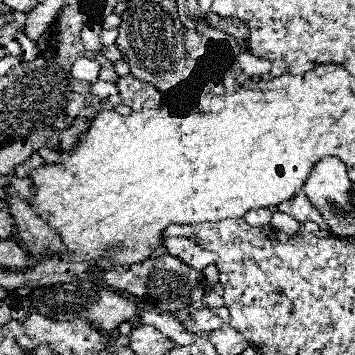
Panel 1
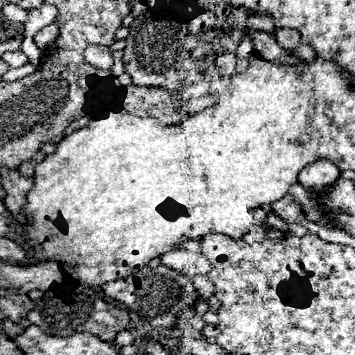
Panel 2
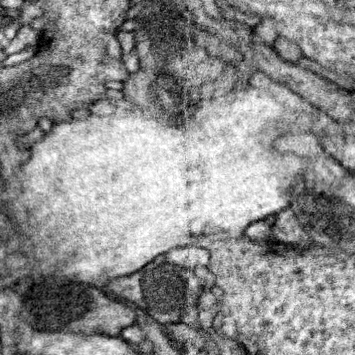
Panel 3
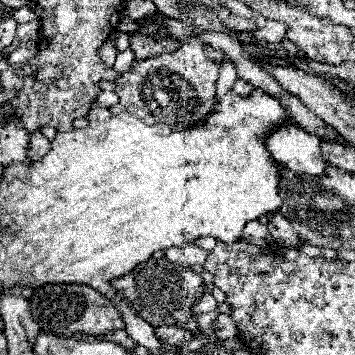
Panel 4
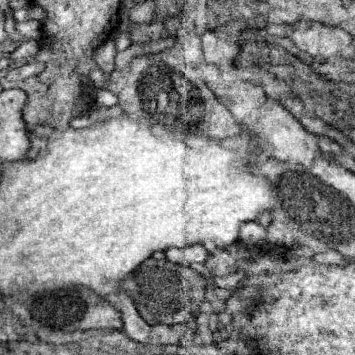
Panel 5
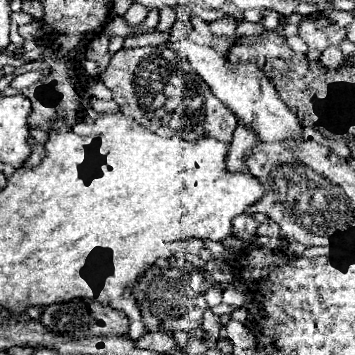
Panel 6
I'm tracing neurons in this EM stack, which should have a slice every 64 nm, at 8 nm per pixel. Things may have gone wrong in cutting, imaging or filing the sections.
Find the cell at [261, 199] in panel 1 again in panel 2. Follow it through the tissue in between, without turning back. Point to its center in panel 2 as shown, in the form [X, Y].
[122, 195]

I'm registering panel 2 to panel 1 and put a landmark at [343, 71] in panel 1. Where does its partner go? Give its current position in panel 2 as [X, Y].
[335, 63]

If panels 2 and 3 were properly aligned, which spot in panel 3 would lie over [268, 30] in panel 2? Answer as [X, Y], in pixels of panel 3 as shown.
[269, 46]

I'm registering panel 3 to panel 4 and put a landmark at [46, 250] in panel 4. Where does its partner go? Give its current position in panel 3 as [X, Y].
[46, 247]

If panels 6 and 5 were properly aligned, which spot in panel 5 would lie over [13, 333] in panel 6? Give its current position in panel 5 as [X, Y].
[9, 326]

